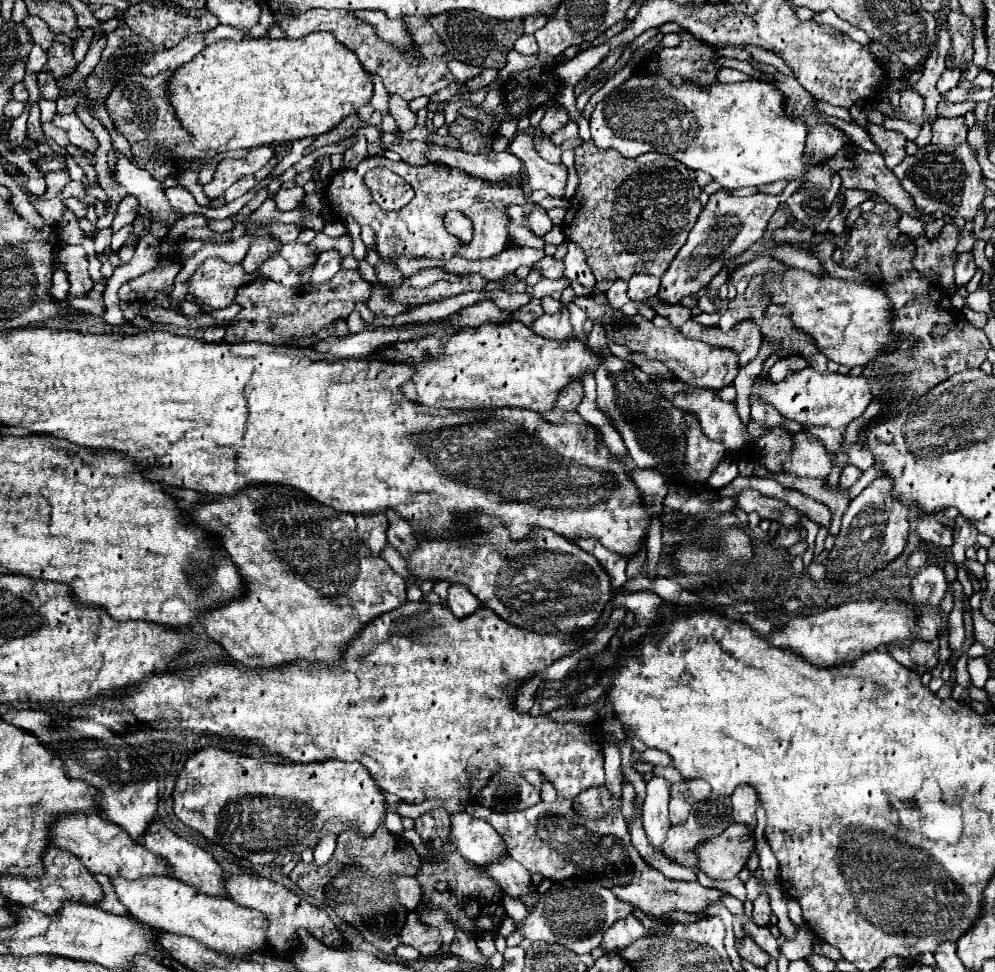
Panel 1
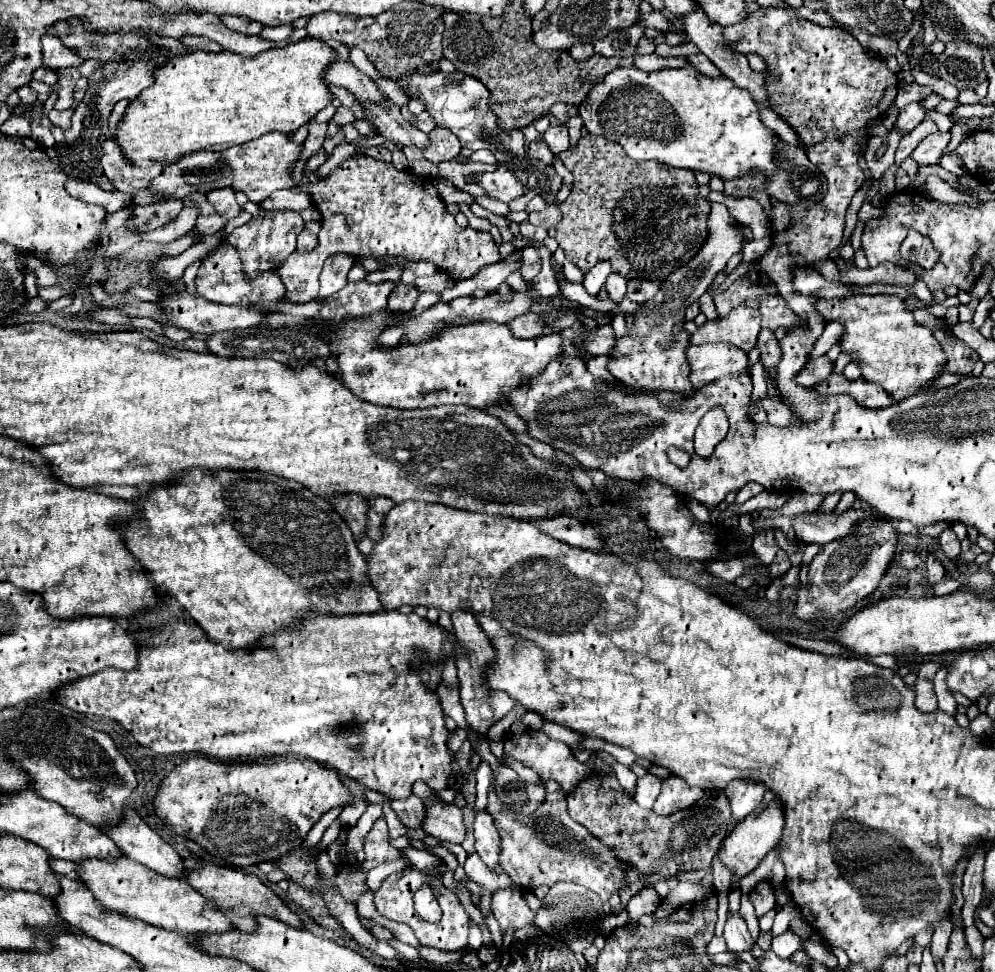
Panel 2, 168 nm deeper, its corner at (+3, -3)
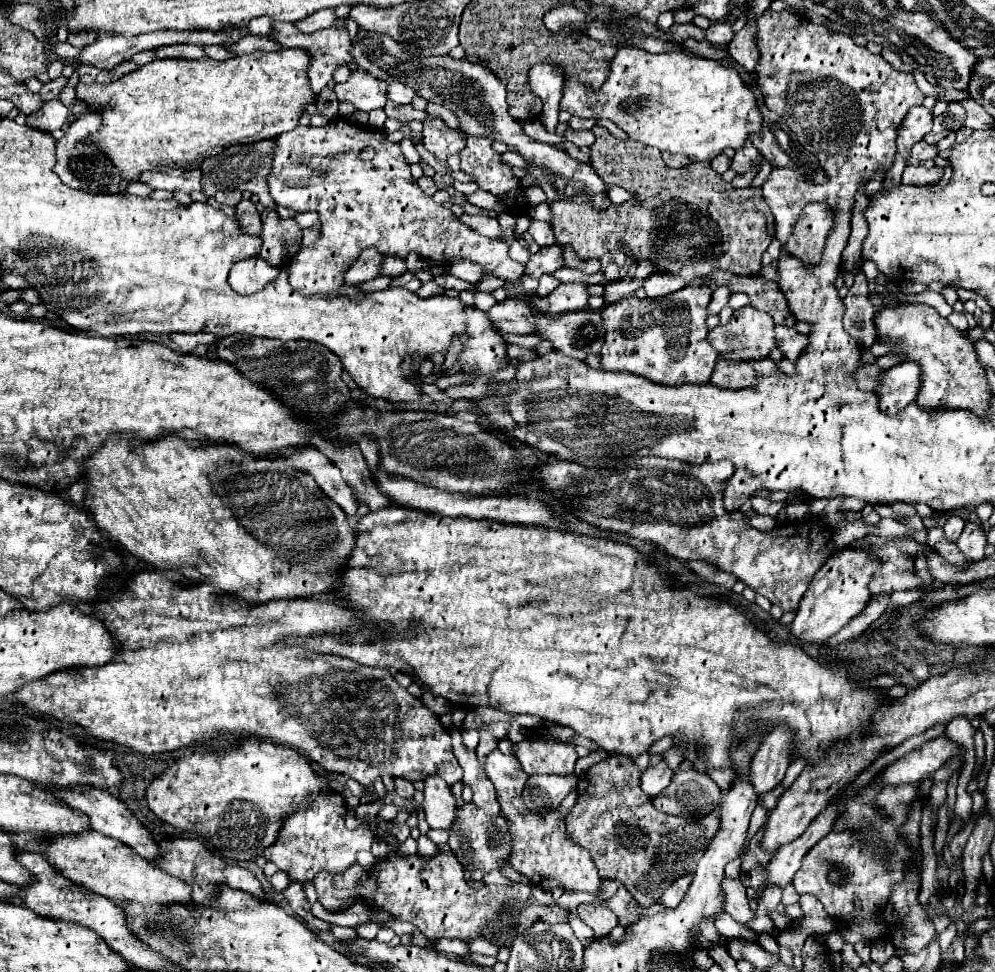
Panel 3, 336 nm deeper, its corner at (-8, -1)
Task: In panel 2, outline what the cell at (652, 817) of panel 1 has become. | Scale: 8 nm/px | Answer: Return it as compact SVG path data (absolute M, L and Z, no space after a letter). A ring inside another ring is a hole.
M646 772L642 778L638 778L636 782L636 800L640 806L644 808L652 808L654 800L658 798L660 794L660 786L662 786L662 780L650 772Z

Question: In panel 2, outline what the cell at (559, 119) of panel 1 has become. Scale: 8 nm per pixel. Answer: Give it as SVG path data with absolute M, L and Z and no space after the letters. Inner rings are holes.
M550 126L544 132L544 140L554 154L560 154L560 152L570 148L570 136L568 136L566 126Z

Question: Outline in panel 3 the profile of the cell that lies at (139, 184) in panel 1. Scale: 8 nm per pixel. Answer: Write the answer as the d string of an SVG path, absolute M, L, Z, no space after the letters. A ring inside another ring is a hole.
M241 200L235 206L235 218L241 226L241 232L245 234L259 234L259 212L257 206L251 200Z

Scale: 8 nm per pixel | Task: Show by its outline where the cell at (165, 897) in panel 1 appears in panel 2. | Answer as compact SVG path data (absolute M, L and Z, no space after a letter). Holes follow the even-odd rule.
M84 860L84 864L76 864L76 872L84 886L96 896L96 900L104 904L104 908L124 912L126 916L144 920L152 926L184 932L186 938L192 938L198 932L212 934L234 930L224 912L214 908L214 904L208 904L208 900L192 890L182 878L158 876L156 872L144 868L142 864L136 864L134 860Z

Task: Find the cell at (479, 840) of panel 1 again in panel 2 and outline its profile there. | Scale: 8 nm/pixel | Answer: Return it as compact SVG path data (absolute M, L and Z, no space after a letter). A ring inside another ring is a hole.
M436 792L424 800L426 816L422 830L428 836L434 836L438 840L448 840L454 844L460 844L466 836L466 826L462 820L462 810L456 804L448 804L442 798L438 798Z

